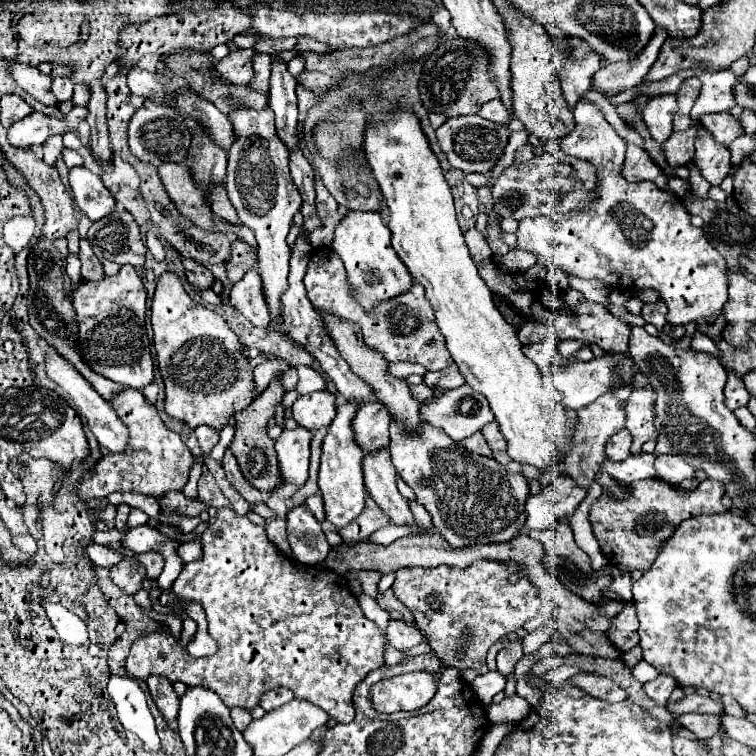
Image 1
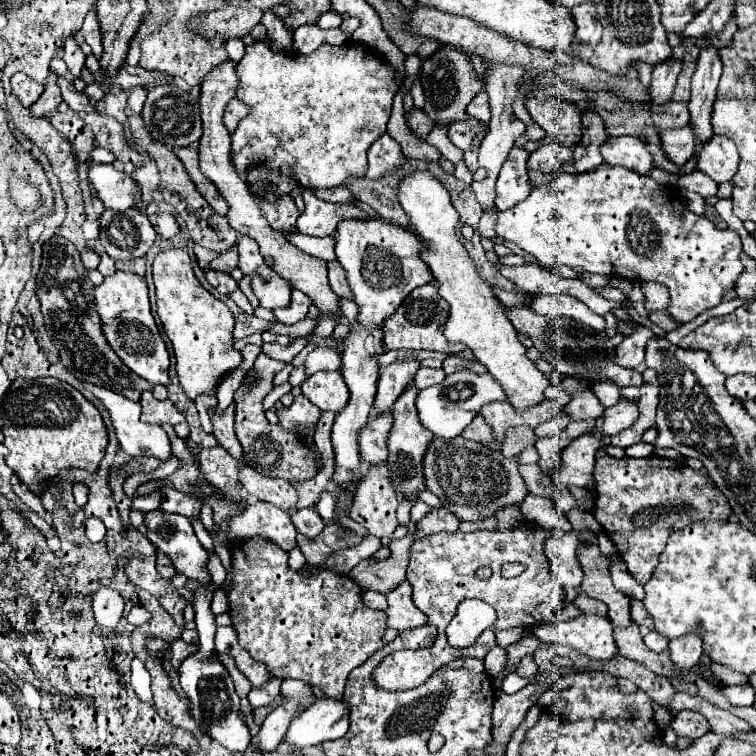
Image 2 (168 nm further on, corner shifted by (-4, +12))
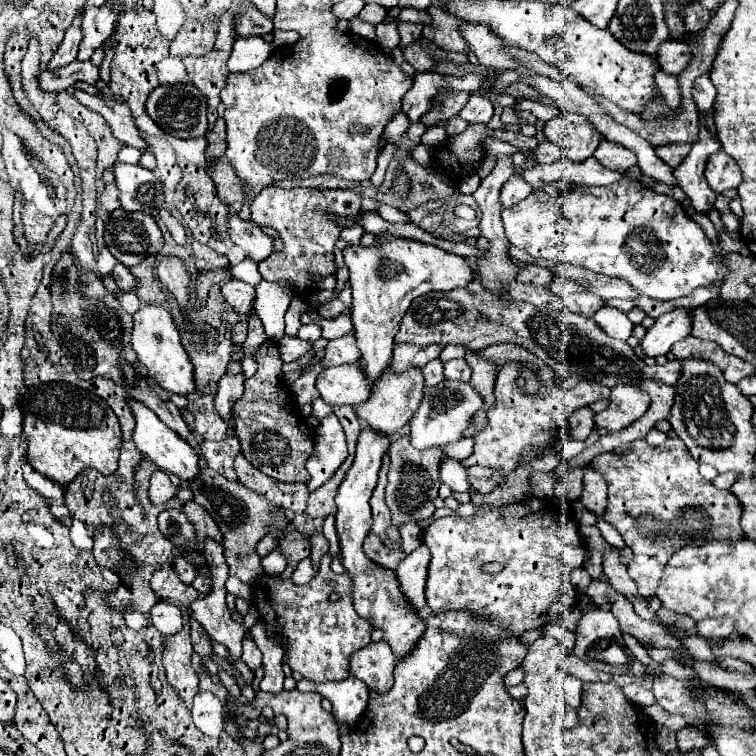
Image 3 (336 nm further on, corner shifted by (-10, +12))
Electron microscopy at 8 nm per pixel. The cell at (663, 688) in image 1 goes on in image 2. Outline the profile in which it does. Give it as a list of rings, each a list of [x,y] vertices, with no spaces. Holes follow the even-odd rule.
[[[686,634],[686,636],[670,640],[668,650],[670,650],[670,660],[672,660],[674,668],[690,670],[698,664],[698,660],[702,656],[702,640],[698,640],[698,636]]]

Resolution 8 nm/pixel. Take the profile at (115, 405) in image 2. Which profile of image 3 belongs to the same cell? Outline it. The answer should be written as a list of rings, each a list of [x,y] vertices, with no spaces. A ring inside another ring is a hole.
[[[130,400],[130,408],[136,416],[136,428],[134,428],[136,448],[140,448],[140,452],[152,462],[156,462],[162,470],[176,474],[182,480],[182,484],[190,484],[200,474],[200,468],[198,468],[200,456],[196,454],[196,450],[192,450],[186,440],[182,440],[176,432],[172,432],[150,408],[144,408],[144,404]]]

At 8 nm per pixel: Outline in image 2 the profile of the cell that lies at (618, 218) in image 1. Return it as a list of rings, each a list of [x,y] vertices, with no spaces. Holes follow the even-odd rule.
[[[514,146],[496,180],[494,204],[498,210],[506,210],[500,212],[496,220],[496,232],[500,238],[518,244],[540,264],[550,268],[566,264],[594,274],[622,276],[624,280],[634,282],[662,282],[670,292],[668,310],[672,320],[678,320],[678,326],[690,322],[700,312],[718,306],[722,296],[732,290],[734,280],[744,268],[740,262],[742,244],[734,230],[718,230],[706,216],[690,212],[670,188],[658,184],[654,178],[630,172],[626,168],[614,168],[606,162],[590,172],[558,176],[552,182],[532,190],[526,176],[528,156],[530,154],[524,148]]]

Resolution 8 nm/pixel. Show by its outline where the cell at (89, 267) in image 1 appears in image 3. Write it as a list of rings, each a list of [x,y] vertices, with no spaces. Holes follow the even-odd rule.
[[[116,264],[112,276],[114,276],[114,280],[116,280],[116,286],[118,286],[122,292],[134,292],[134,290],[136,290],[136,278],[132,276],[132,272],[130,272],[126,266]]]

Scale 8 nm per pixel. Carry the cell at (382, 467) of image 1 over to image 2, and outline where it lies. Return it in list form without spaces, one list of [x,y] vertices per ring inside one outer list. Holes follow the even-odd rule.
[[[372,414],[366,428],[360,432],[360,456],[362,462],[366,462],[368,466],[374,464],[386,464],[386,440],[392,428],[392,414]]]

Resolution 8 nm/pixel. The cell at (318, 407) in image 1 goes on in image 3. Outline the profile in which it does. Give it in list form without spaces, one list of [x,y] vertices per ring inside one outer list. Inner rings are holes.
[[[344,364],[344,366],[334,366],[326,368],[320,372],[316,380],[316,388],[322,396],[322,400],[330,406],[336,404],[362,404],[368,400],[370,394],[368,376],[360,372],[360,364]]]

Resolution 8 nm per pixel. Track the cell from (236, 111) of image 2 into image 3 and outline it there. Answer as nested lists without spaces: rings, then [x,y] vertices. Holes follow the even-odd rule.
[[[224,118],[216,120],[216,126],[206,136],[206,140],[208,140],[206,156],[212,156],[212,160],[222,158],[224,156],[224,148],[226,148],[226,122],[224,122]]]

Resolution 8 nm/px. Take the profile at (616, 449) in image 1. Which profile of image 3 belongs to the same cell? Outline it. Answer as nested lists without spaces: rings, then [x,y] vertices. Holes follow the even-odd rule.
[[[616,384],[610,392],[610,404],[606,410],[596,414],[596,424],[602,430],[618,432],[636,422],[650,406],[648,392],[640,390],[634,384]]]

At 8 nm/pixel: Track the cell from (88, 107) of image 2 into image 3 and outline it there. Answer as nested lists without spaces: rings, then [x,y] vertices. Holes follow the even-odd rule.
[[[76,90],[74,96],[86,104],[88,108],[92,108],[94,112],[100,112],[108,126],[112,128],[114,136],[118,140],[124,140],[126,146],[134,146],[138,150],[146,150],[148,148],[148,142],[140,136],[140,130],[134,122],[134,116],[130,112],[130,108],[126,104],[120,104],[116,100],[104,100],[104,98],[96,98],[96,96],[90,96],[86,94],[84,90]]]

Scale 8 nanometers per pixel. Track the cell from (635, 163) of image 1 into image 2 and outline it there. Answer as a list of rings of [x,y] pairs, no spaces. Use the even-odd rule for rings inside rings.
[[[618,136],[610,142],[604,142],[600,152],[604,156],[604,162],[624,166],[638,174],[650,174],[654,168],[652,154],[648,152],[646,142],[638,136]]]

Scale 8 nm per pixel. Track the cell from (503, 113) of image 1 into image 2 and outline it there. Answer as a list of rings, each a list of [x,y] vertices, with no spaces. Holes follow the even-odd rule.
[[[482,90],[466,108],[466,112],[482,122],[488,122],[490,120],[490,102],[488,102],[488,94]]]

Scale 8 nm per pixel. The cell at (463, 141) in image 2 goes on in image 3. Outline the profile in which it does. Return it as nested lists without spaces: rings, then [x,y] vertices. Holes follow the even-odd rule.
[[[454,116],[454,118],[450,118],[450,120],[446,122],[446,132],[448,132],[448,136],[456,136],[456,134],[464,132],[466,126],[468,126],[466,120],[462,120],[460,116]]]

